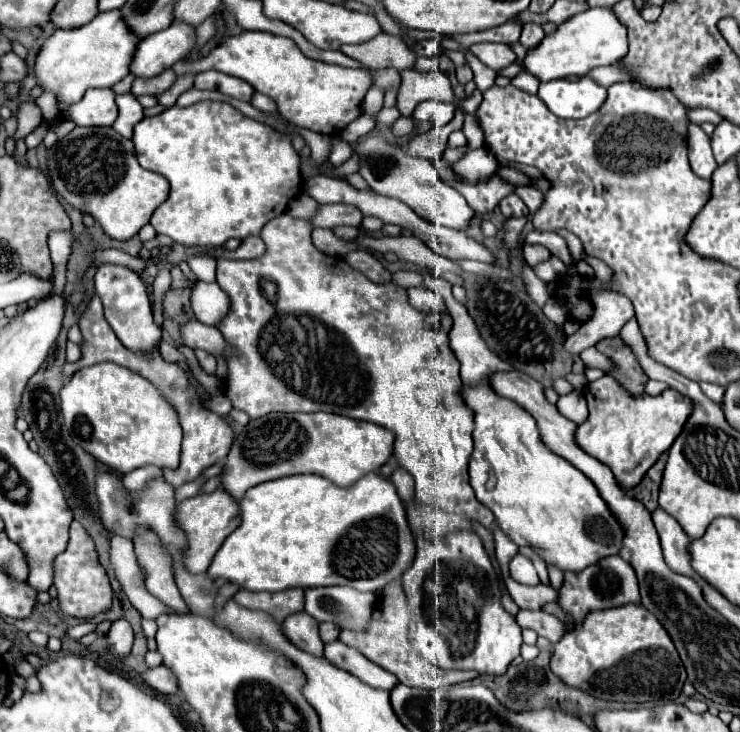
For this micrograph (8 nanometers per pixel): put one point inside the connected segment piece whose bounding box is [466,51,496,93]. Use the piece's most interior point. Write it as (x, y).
(484, 78)

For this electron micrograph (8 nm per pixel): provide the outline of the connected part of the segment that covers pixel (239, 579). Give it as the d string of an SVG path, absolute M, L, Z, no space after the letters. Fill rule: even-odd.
M372 473L350 489L338 489L324 477L298 475L266 481L246 491L240 501L242 523L228 535L224 545L218 549L208 577L212 581L222 579L236 583L246 591L284 591L294 587L328 587L348 585L358 591L380 591L412 565L416 557L414 535L406 521L404 505L396 493L392 481Z

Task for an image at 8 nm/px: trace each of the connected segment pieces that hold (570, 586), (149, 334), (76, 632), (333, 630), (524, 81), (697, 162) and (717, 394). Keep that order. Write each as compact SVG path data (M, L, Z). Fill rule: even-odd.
M608 557L606 561L598 561L598 565L592 565L582 573L564 573L564 585L560 589L558 603L574 617L576 623L580 623L588 611L640 603L636 573L630 565L626 565L626 561L622 561L622 557Z
M103 264L98 267L94 275L94 289L96 295L102 299L104 305L104 317L116 337L132 351L148 351L154 345L158 345L162 337L162 329L154 323L152 307L146 295L146 287L142 279L122 265Z
M87 621L87 622L84 622L84 624L76 625L76 628L69 628L67 630L67 635L69 635L69 637L72 639L79 640L84 635L87 635L93 632L96 626L97 625L95 623L91 623Z
M320 623L320 639L324 643L330 643L330 641L336 641L338 639L338 633L340 629L336 625L330 625L330 623Z
M518 73L518 75L510 81L510 85L514 85L514 87L520 89L520 91L526 91L526 93L534 95L534 93L538 91L540 81L538 81L534 75L530 75L530 73Z
M694 123L688 127L688 157L692 171L702 179L710 179L712 171L718 167L710 149L710 137Z
M700 383L700 389L704 391L706 397L710 397L714 403L720 403L724 397L724 387L720 385L710 385L710 383Z

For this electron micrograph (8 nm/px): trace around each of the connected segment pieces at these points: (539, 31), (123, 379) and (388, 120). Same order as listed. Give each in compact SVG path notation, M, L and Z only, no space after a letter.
M526 23L522 27L522 37L520 37L520 43L530 49L534 45L538 45L538 41L542 41L544 37L544 29L540 25L534 25L534 23Z
M96 363L76 371L60 391L66 429L76 445L108 469L126 475L142 465L178 469L180 423L176 409L142 375L116 363Z
M382 107L380 113L376 115L376 121L378 121L380 125L388 125L388 127L390 127L398 117L400 117L400 111L398 111L396 107Z

